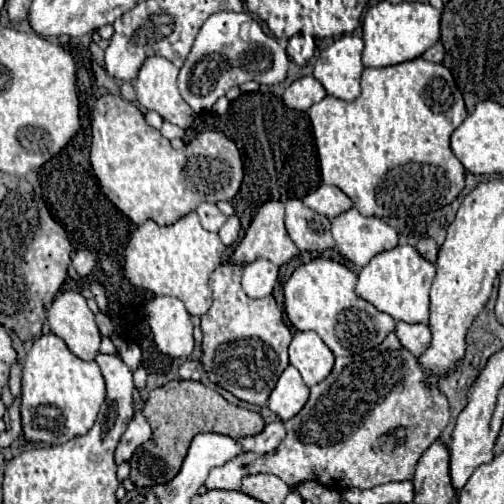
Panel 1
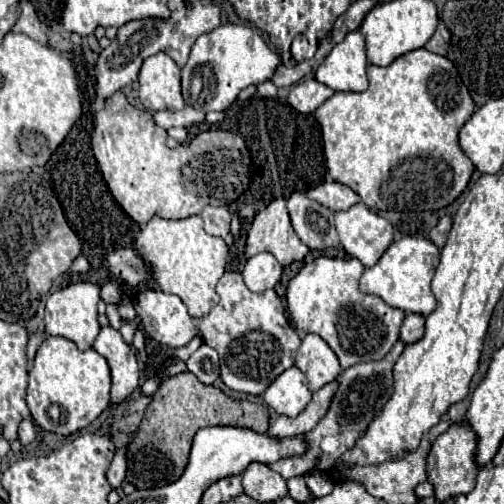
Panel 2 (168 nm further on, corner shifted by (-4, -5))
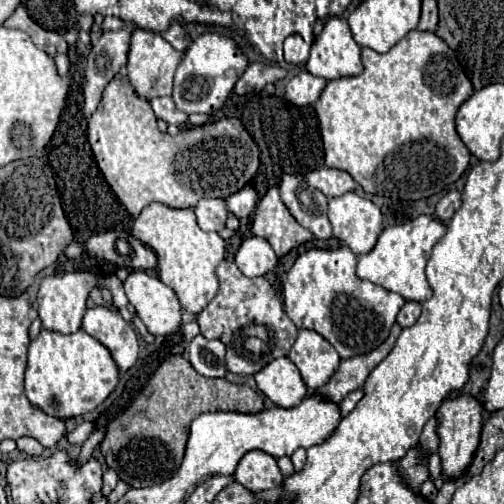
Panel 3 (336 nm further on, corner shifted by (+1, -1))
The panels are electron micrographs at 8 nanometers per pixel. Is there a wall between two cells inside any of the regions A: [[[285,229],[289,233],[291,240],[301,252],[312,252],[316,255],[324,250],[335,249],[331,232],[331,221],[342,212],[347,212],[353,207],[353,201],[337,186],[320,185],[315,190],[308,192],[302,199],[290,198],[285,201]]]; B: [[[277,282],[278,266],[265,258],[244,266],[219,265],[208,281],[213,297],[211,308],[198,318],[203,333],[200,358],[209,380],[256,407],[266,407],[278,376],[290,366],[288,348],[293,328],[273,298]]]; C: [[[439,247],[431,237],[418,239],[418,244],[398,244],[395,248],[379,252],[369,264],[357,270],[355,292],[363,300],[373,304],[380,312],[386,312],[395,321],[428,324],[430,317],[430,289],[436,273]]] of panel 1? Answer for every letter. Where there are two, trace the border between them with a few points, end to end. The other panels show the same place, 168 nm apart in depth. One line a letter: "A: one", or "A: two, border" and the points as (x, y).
A: two, border (302, 199), (307, 206), (323, 214), (330, 221)
B: two, border (243, 266), (241, 274), (242, 289), (250, 297), (257, 298), (271, 295)
C: two, border (415, 245), (416, 249), (434, 264)

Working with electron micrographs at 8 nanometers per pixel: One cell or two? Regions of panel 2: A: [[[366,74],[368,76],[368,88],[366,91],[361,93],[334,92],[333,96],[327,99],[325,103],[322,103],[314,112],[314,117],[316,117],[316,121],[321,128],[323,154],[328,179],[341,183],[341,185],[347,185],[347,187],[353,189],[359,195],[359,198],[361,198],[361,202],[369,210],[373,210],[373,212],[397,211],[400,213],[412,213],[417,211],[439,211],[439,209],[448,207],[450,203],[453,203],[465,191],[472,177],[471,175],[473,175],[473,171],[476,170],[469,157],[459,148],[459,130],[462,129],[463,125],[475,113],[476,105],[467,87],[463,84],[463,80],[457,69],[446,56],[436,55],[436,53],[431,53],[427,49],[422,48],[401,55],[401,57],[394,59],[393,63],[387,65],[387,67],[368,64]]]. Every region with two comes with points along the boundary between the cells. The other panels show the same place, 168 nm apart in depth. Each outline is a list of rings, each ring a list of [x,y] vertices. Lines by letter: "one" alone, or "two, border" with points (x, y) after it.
A: one

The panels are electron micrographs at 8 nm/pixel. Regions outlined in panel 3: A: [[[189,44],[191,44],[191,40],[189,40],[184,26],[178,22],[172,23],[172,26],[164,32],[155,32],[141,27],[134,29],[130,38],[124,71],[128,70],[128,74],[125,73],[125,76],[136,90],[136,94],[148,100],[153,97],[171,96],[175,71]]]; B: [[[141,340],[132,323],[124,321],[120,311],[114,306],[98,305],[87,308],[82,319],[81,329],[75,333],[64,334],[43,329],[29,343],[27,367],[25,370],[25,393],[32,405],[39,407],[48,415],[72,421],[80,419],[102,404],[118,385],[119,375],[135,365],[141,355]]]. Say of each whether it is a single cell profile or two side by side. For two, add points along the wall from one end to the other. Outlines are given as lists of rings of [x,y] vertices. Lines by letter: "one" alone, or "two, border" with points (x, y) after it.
A: two, border (159, 32), (161, 36), (182, 52)
B: two, border (81, 328), (96, 338), (109, 351), (120, 372)

